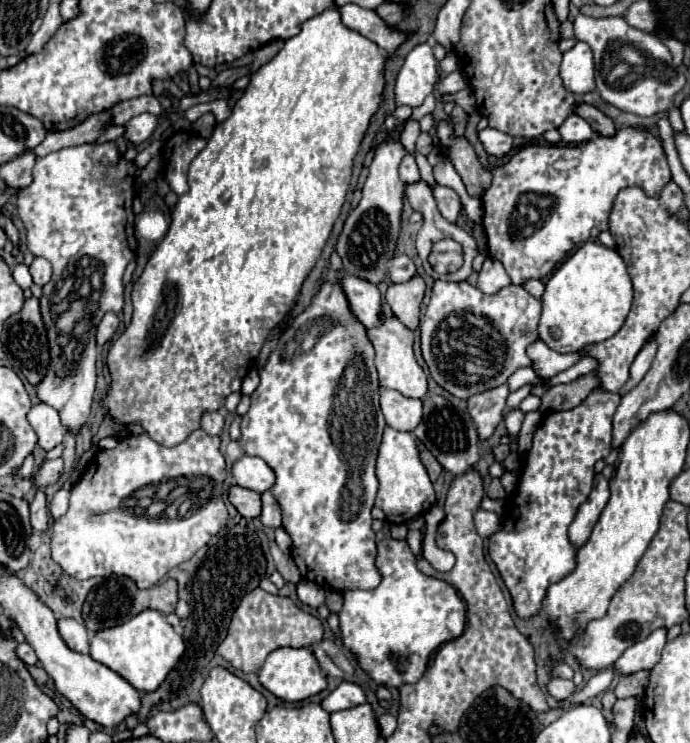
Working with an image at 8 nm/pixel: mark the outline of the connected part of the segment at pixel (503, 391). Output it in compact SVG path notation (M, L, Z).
M503 384L495 390L487 390L467 400L467 410L477 424L477 432L481 438L489 438L495 426L501 422L501 412L505 408L507 396L509 396L509 386Z

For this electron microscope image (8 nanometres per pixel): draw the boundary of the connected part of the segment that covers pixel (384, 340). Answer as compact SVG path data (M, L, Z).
M381 310L379 320L379 326L367 330L367 338L375 348L375 366L379 372L381 386L393 388L409 398L423 398L427 394L427 376L413 354L413 330L409 330L395 314L387 314L385 310Z

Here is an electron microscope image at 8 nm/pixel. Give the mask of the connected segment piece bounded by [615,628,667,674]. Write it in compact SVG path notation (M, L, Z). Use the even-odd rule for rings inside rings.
M657 628L649 634L649 638L635 642L631 648L623 652L623 656L615 662L615 668L621 674L633 674L637 670L651 670L659 660L663 646L667 642L667 628Z

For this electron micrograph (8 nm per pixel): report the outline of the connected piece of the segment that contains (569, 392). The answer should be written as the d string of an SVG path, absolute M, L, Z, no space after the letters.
M589 372L589 374L579 376L577 380L573 380L569 384L551 386L541 398L541 412L545 412L545 410L567 410L571 406L577 406L599 382L601 382L599 374Z

